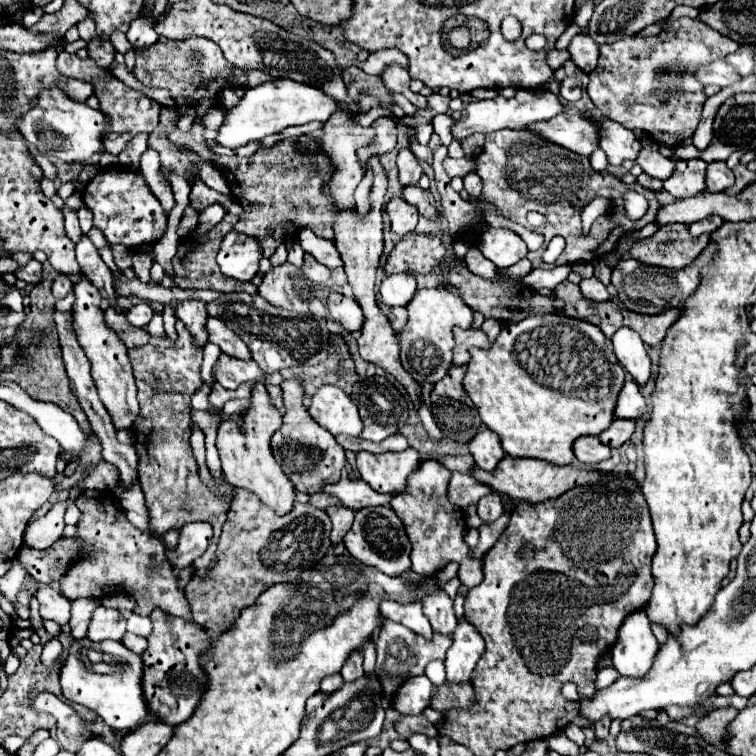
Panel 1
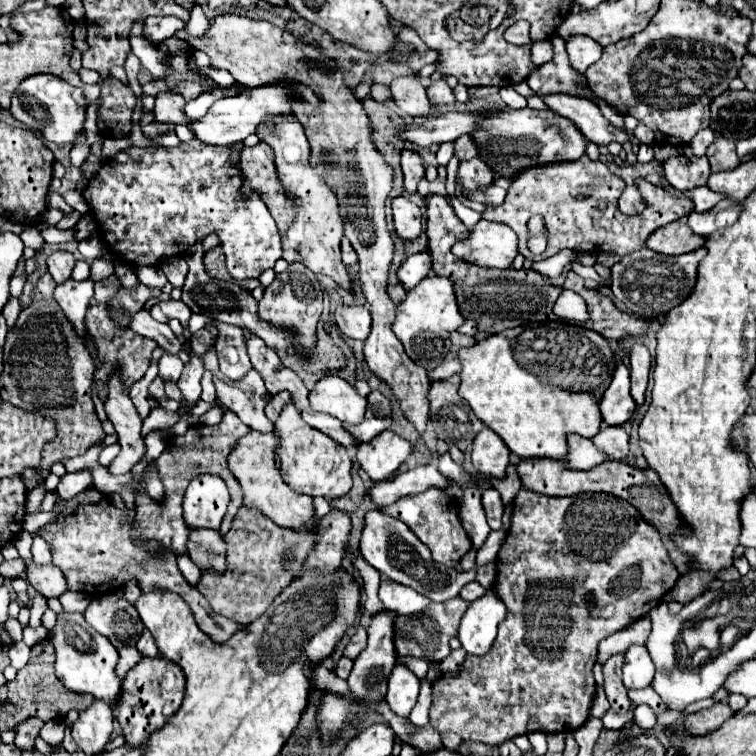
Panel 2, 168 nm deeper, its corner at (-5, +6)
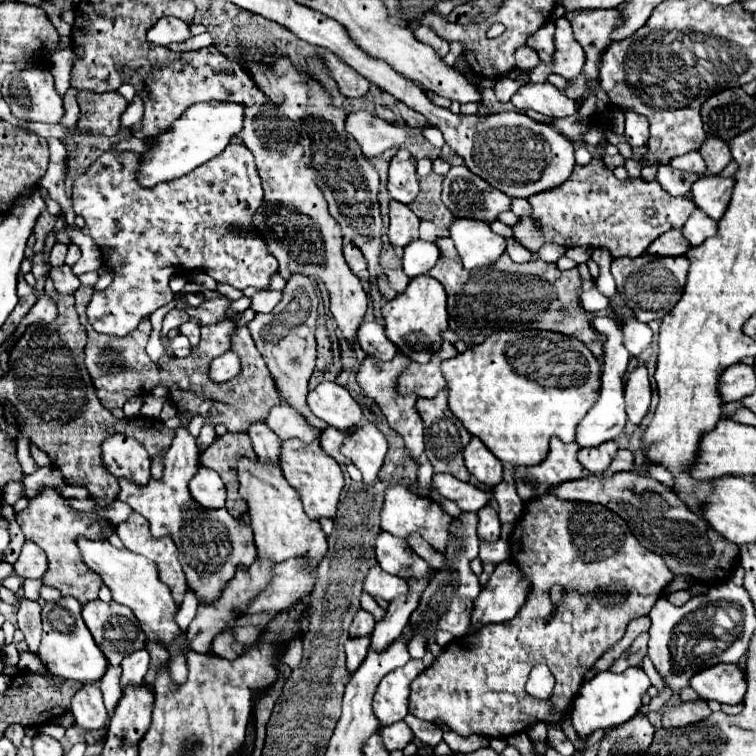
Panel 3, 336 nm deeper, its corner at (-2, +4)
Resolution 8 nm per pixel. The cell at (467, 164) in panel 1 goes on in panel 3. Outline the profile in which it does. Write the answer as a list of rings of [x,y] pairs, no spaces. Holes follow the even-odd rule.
[[[465,165],[451,167],[443,181],[443,203],[455,217],[493,221],[501,211],[507,211],[511,199],[491,187],[479,175],[473,175]]]

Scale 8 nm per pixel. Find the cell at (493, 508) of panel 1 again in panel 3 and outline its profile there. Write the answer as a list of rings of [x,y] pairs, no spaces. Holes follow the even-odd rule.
[[[485,505],[479,509],[479,527],[477,533],[481,539],[485,541],[497,541],[499,533],[501,533],[501,523],[497,517],[497,511],[491,505]]]

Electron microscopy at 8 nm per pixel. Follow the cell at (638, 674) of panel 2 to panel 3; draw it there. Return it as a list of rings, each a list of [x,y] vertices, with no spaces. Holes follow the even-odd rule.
[[[629,667],[623,673],[597,673],[593,679],[583,683],[583,691],[579,691],[579,699],[575,701],[571,721],[577,729],[577,735],[585,739],[595,729],[615,727],[629,721],[641,707],[641,697],[649,689],[649,677],[641,667]]]

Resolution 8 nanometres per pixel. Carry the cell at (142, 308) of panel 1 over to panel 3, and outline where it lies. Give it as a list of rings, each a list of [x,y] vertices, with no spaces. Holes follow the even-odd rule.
[[[171,309],[163,319],[163,333],[171,331],[171,329],[177,329],[185,321],[189,321],[189,315],[183,309]]]

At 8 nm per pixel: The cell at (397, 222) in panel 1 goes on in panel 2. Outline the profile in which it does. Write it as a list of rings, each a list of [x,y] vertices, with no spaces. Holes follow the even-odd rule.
[[[400,195],[392,199],[392,215],[394,215],[396,233],[400,239],[410,241],[422,233],[422,211],[408,197]]]

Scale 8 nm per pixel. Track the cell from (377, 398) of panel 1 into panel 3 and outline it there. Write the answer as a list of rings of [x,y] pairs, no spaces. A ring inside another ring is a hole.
[[[327,427],[327,429],[321,433],[321,447],[323,447],[325,453],[331,455],[339,465],[347,465],[347,463],[349,463],[349,459],[341,455],[341,447],[343,447],[347,435],[351,435],[351,431],[355,431],[355,429],[345,429],[345,431],[341,431],[341,429],[335,429],[335,427]]]

